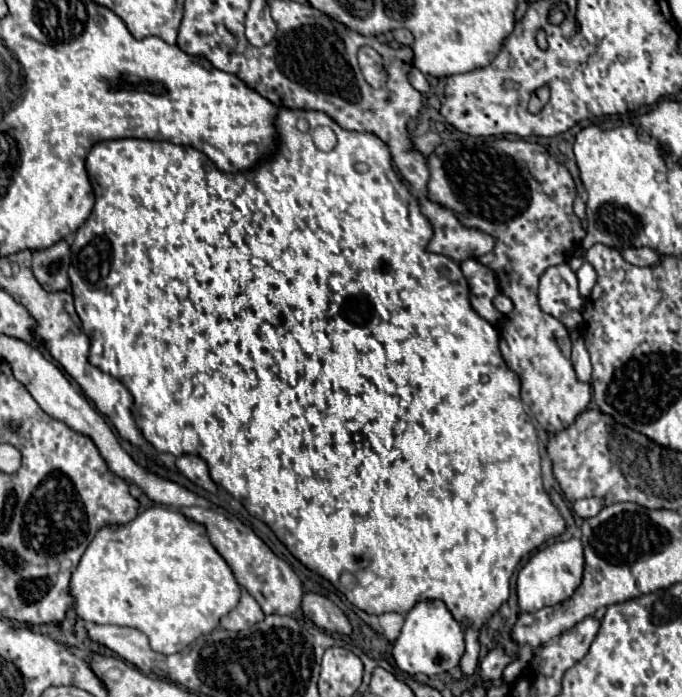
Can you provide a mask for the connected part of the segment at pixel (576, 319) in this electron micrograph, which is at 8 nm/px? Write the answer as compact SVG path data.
M568 263L548 267L540 277L540 307L542 311L560 319L568 329L582 321L584 299L578 293L576 273Z

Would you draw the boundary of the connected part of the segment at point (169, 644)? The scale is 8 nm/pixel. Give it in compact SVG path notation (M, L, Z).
M150 507L134 521L122 527L104 527L82 555L72 573L70 591L76 597L76 613L84 621L132 627L148 635L150 647L172 655L182 651L196 637L218 627L220 617L232 611L240 601L240 585L222 555L212 547L206 527L168 507Z

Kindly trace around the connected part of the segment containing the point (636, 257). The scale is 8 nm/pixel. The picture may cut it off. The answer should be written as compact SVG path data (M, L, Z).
M640 247L640 249L622 249L622 257L638 267L656 267L660 263L660 255L654 249Z

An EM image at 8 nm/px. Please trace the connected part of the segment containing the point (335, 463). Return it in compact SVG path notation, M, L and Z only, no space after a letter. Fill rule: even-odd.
M282 109L278 113L276 119L276 129L278 129L278 151L262 161L258 167L250 169L250 171L242 171L242 173L222 173L216 169L216 165L212 165L212 161L202 161L202 155L198 155L196 149L192 147L184 147L184 145L174 145L168 141L148 141L148 139L110 139L110 141L102 141L96 143L92 147L92 151L88 153L86 159L86 171L88 177L92 181L94 187L94 195L96 195L96 205L92 209L92 215L86 219L86 223L76 231L76 239L72 243L72 265L68 269L68 277L72 283L72 291L74 291L74 303L76 303L76 313L84 325L86 335L90 337L92 345L90 345L90 363L94 367L98 367L100 371L116 377L134 397L134 415L136 415L136 423L144 435L144 439L160 453L172 453L176 457L180 455L198 455L202 457L208 467L210 467L210 475L214 479L216 485L222 485L234 499L238 499L246 511L254 517L258 517L260 521L268 523L268 527L274 531L274 535L288 547L288 551L302 563L306 565L310 571L322 575L324 579L328 579L338 591L342 591L346 595L346 599L370 613L370 615L382 615L386 611L396 611L406 615L418 601L424 599L442 599L446 603L446 607L452 611L456 621L466 621L470 623L470 629L466 631L466 653L460 661L460 669L462 675L472 675L478 669L480 644L478 639L478 631L480 627L500 609L500 605L508 599L510 593L510 577L516 569L516 565L520 563L520 559L524 555L528 555L532 549L540 547L546 539L556 537L560 533L564 533L566 525L562 515L558 513L558 509L552 505L548 493L542 487L542 475L540 475L540 449L538 449L538 435L536 435L536 427L532 423L532 419L526 415L522 403L520 403L520 381L518 377L506 367L502 355L499 350L499 330L488 323L482 317L478 317L474 313L474 309L470 307L470 291L468 285L462 277L460 265L446 257L446 255L436 255L436 253L428 253L426 245L432 239L432 227L430 221L422 215L418 201L412 197L412 193L408 191L408 187L402 183L402 179L394 173L392 169L392 157L390 151L386 147L386 143L382 143L382 139L378 139L374 133L368 131L346 131L342 127L338 127L338 123L334 119L330 119L330 115L326 115L324 111L304 111L304 109ZM304 119L308 123L308 131L300 131L298 129L298 121ZM320 125L330 127L336 133L336 147L332 151L320 151L314 141L312 141L312 131ZM354 163L366 163L368 171L366 173L358 173L354 169ZM342 571L350 571L358 583L354 589L344 589L340 585L340 573Z

